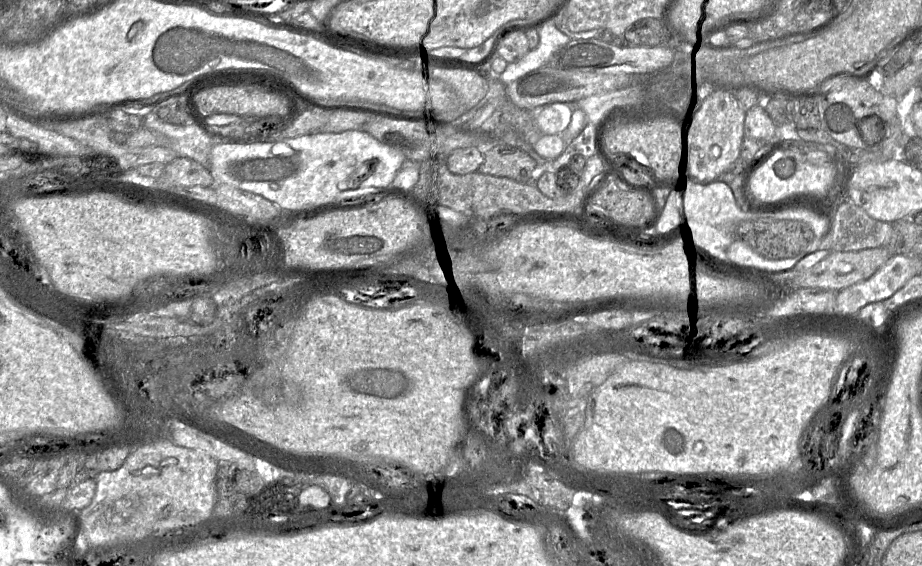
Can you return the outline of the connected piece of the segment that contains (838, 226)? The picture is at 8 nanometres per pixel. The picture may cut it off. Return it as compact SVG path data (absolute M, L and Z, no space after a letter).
M849 199L842 202L830 217L830 229L823 237L820 249L806 255L793 268L804 271L826 258L831 252L852 252L886 245L892 234L892 223L875 220Z

